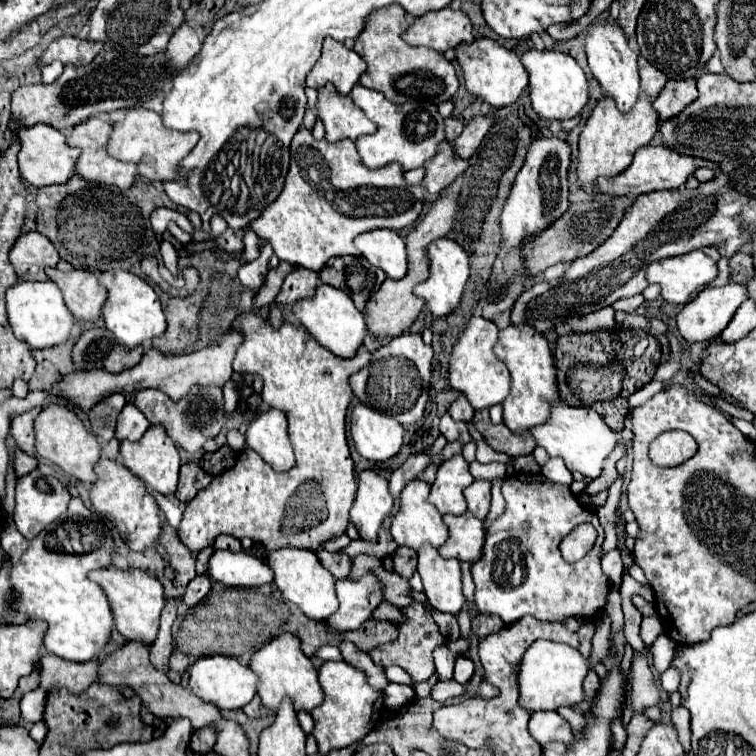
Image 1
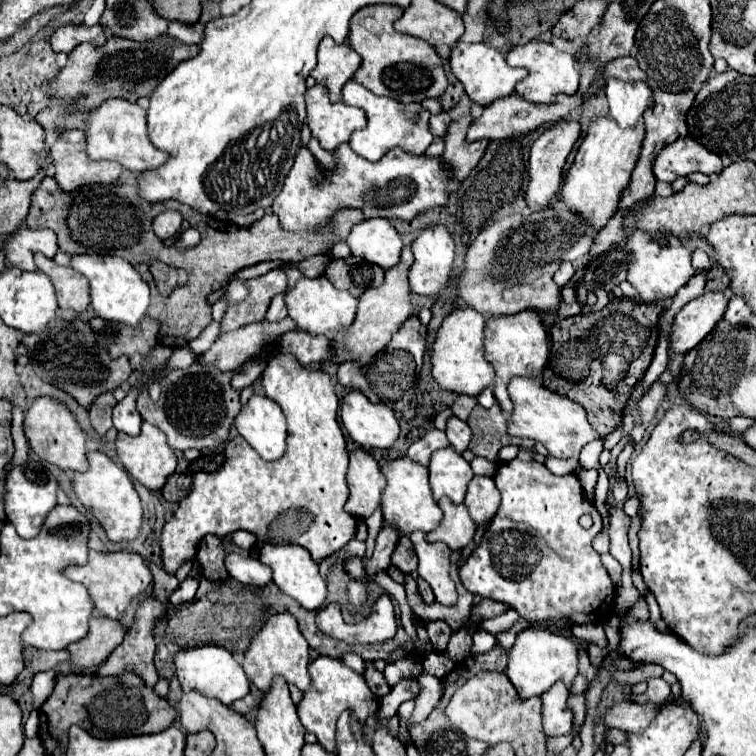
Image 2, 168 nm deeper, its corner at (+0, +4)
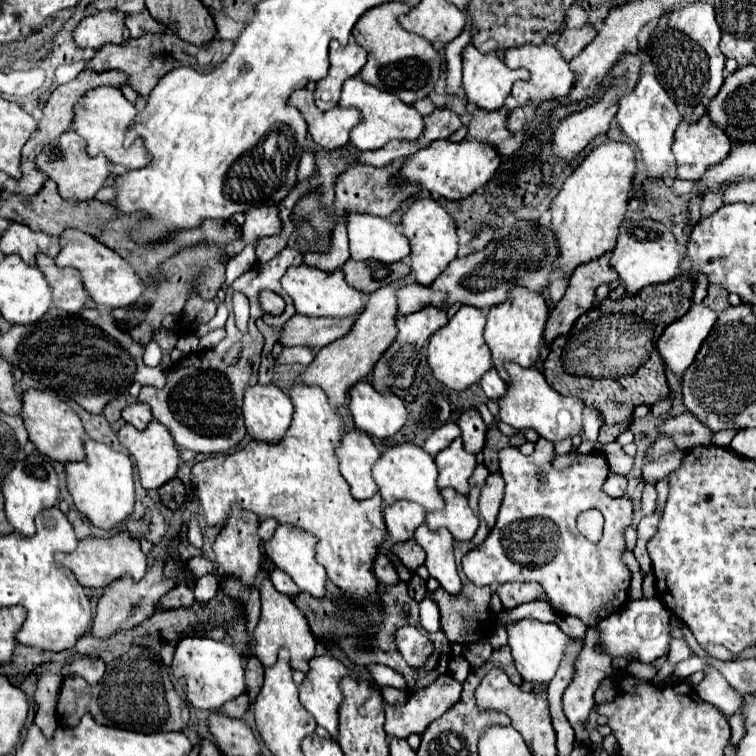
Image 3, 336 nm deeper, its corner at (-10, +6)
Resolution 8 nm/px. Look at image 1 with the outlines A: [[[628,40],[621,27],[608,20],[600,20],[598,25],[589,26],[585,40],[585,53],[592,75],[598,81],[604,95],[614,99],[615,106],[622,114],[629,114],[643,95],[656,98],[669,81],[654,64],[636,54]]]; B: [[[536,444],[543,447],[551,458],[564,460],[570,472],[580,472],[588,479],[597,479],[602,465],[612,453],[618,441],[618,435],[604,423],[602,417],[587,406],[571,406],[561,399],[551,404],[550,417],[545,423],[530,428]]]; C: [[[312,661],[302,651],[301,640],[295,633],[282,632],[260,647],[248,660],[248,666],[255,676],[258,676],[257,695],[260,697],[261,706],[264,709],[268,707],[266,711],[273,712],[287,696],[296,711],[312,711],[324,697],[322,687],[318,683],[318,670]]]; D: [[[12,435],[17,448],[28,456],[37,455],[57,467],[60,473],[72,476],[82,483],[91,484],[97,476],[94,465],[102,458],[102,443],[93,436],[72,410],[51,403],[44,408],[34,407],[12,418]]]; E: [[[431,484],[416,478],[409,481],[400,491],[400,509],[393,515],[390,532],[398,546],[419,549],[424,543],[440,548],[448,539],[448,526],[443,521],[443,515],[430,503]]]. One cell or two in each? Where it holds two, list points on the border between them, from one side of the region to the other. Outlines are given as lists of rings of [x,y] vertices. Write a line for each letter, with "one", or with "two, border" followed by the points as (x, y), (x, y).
A: two, border (639, 56), (636, 59), (636, 63), (642, 95)
B: one
C: one
D: two, border (41, 408), (33, 421), (34, 454)
E: one

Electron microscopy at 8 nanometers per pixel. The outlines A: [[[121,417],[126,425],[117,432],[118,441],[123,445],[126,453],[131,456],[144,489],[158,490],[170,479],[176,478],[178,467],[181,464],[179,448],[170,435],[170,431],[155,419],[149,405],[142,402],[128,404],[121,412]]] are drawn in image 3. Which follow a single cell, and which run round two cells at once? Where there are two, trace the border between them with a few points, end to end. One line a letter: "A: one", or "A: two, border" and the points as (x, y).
A: two, border (154, 419), (141, 430), (132, 424), (126, 424)

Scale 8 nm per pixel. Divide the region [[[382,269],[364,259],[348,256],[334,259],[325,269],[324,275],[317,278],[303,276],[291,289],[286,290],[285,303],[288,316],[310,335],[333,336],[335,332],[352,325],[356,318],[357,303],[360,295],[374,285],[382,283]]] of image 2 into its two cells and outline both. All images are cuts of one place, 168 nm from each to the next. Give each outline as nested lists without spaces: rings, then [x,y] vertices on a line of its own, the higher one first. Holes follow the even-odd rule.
[[[348,256],[330,261],[324,276],[336,289],[348,291],[350,295],[359,298],[366,289],[380,285],[384,273],[375,264],[355,256]]]
[[[303,276],[291,289],[286,290],[285,303],[288,316],[310,335],[333,336],[335,332],[352,325],[356,318],[358,298],[348,291],[338,290],[327,277],[308,278]]]

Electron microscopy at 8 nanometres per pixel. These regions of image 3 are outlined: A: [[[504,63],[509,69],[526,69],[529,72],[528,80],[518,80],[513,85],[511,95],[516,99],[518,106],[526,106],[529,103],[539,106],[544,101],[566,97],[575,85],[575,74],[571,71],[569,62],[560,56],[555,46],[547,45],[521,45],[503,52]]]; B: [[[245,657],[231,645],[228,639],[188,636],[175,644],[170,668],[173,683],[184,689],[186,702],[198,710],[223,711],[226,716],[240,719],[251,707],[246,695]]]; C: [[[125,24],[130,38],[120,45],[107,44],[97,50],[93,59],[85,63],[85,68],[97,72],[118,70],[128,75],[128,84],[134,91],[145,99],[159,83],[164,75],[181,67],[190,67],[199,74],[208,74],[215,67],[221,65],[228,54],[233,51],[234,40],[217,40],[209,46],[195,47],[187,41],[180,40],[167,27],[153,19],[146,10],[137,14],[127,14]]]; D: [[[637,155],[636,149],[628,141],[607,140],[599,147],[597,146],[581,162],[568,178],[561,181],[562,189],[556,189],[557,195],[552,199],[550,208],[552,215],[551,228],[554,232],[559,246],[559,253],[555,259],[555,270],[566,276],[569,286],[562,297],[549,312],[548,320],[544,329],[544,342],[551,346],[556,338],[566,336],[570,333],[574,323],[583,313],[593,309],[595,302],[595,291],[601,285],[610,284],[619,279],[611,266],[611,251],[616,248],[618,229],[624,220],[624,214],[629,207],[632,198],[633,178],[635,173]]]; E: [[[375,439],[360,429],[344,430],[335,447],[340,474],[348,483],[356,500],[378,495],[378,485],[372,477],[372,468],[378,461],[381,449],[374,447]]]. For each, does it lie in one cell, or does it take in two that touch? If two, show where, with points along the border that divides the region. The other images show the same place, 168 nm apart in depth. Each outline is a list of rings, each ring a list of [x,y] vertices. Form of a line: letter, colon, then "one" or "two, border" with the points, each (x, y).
A: one
B: two, border (244, 692), (234, 699), (228, 700), (219, 710)
C: two, border (167, 30), (158, 33), (145, 33), (141, 36), (130, 38)
D: two, border (610, 253), (605, 252), (593, 260), (580, 264), (568, 279)
E: one

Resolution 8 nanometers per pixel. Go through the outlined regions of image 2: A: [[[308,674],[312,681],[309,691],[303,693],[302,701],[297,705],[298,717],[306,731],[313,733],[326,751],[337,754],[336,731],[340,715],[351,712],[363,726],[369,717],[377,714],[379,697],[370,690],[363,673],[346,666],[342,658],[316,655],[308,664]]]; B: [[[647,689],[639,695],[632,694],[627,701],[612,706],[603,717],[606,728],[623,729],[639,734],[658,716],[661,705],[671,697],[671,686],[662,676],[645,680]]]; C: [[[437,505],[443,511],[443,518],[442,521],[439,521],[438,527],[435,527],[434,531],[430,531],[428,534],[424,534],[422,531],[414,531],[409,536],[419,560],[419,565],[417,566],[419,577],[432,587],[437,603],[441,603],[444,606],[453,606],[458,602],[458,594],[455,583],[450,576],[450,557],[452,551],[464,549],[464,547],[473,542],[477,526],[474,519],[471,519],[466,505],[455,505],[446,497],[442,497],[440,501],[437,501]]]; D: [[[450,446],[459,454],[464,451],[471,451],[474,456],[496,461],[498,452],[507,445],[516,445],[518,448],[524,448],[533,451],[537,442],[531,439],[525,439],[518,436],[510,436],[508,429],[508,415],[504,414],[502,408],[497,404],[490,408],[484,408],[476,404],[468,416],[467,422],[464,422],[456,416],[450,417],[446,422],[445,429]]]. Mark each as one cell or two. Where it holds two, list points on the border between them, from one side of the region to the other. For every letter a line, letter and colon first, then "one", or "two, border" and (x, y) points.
A: one
B: two, border (631, 702), (653, 702), (660, 706)
C: two, border (425, 534), (424, 537), (430, 542), (444, 542), (452, 550)
D: two, border (467, 421), (471, 431), (467, 449)

